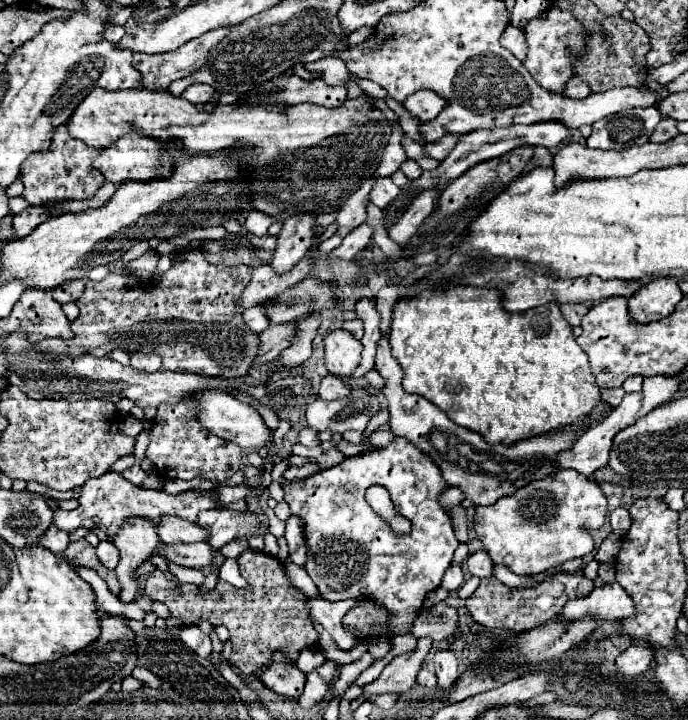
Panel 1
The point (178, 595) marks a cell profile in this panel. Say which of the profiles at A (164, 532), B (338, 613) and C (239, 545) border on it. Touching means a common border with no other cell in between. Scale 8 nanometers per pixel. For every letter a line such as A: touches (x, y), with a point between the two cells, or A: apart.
A: apart
B: touches (307, 610)
C: touches (241, 552)

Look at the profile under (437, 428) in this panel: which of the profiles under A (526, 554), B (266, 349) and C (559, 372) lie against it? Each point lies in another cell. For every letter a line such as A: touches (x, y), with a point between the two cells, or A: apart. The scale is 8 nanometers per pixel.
A: touches (519, 489)
B: apart
C: touches (469, 428)

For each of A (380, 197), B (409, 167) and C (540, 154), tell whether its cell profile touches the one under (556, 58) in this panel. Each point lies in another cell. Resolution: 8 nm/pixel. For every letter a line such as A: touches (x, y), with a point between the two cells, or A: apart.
A: apart
B: apart
C: apart

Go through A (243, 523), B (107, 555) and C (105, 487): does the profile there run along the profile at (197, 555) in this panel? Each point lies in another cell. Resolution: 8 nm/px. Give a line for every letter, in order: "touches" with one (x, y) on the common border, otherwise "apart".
A: touches (208, 545)
B: apart
C: apart

